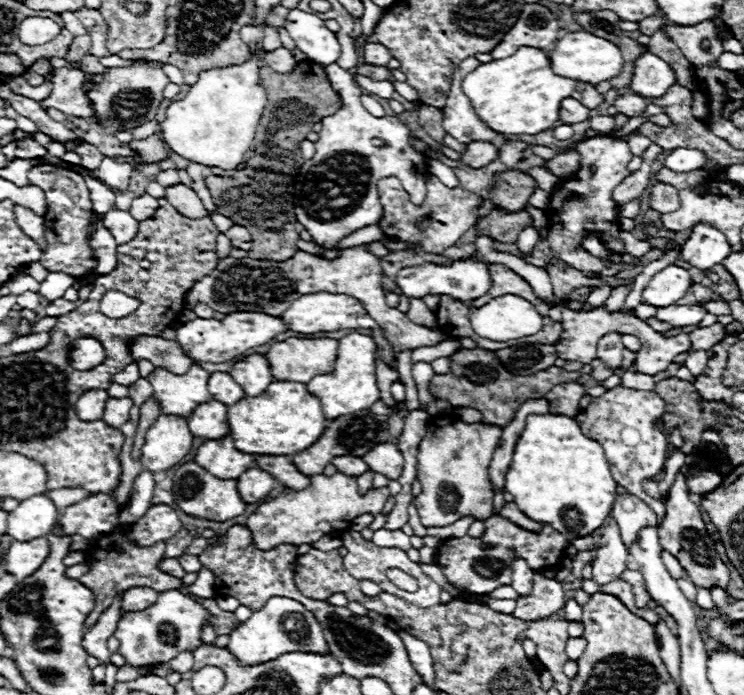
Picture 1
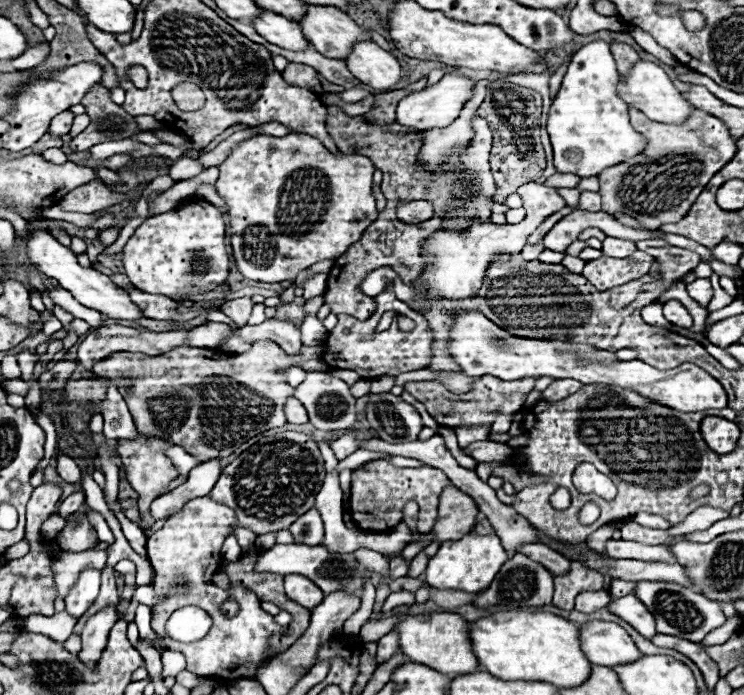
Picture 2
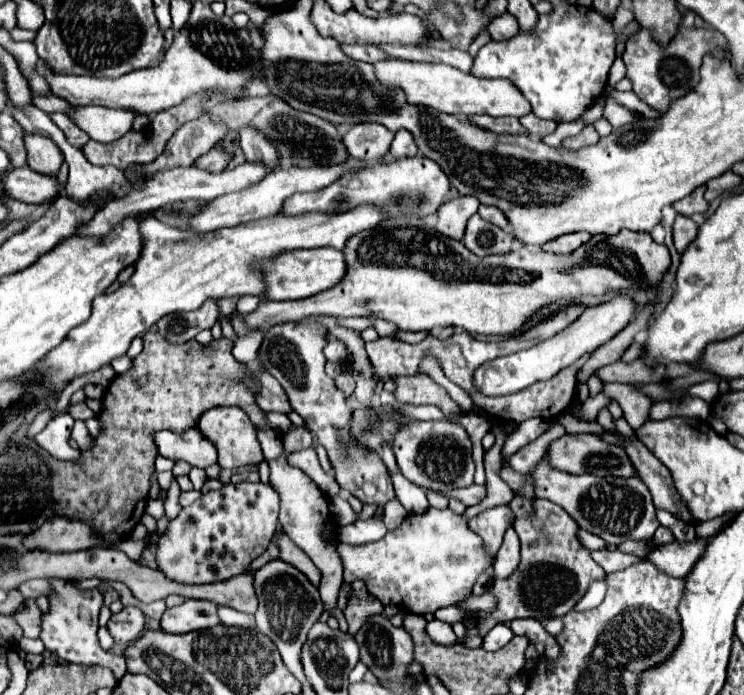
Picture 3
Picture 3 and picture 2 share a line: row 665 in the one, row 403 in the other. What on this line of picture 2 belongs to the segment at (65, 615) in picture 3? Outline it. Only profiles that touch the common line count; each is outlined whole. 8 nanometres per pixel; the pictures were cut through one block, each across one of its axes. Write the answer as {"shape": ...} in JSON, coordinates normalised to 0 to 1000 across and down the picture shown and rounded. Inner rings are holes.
{"shape":[[[153,551],[147,553],[144,573],[132,590],[140,601],[138,626],[142,632],[177,633],[185,627],[172,584]]]}

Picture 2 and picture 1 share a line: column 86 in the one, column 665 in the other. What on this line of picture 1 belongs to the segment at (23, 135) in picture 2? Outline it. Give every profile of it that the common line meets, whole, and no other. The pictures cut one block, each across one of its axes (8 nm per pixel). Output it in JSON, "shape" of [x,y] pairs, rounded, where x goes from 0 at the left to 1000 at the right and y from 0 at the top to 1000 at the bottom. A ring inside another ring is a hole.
{"shape":[[[868,72],[860,83],[852,89],[852,109],[847,115],[847,129],[866,141],[884,141],[890,138],[901,124],[909,121],[906,101],[884,81],[879,81],[874,72]]]}

